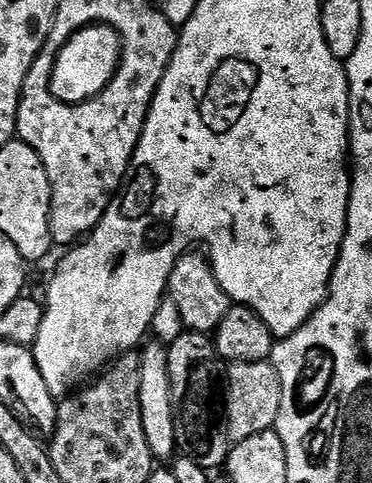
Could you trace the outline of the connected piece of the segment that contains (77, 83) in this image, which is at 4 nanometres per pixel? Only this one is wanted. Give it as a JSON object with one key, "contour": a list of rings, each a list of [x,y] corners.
{"contour":[[[88,25],[79,29],[59,52],[51,76],[50,89],[60,102],[74,105],[96,97],[108,85],[120,65],[120,35],[108,25]]]}

